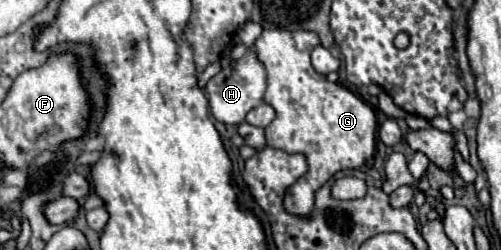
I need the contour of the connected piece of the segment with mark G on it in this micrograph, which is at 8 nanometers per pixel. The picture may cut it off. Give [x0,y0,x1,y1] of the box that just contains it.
[255,30,377,214]

